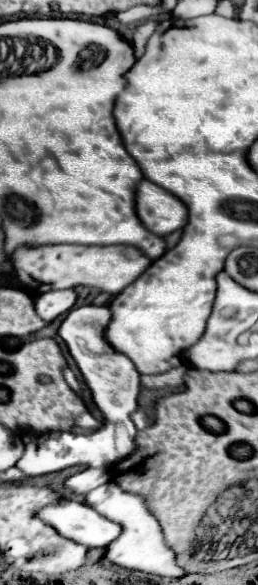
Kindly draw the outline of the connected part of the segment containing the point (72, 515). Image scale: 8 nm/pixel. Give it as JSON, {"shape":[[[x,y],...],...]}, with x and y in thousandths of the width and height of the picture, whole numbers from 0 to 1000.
{"shape":[[[236,853],[221,860],[190,860],[136,874],[143,887],[190,894],[236,918],[314,928],[329,935],[415,935],[438,921],[461,918],[469,901],[430,894],[345,863]]]}

